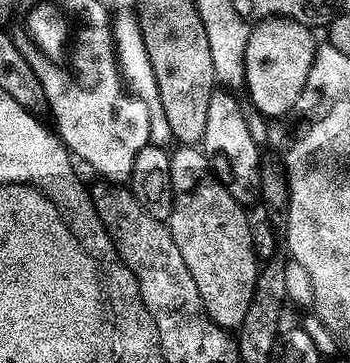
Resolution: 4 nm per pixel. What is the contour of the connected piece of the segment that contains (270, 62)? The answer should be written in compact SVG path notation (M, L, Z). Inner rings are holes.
M270 16L254 25L252 34L246 43L246 52L242 55L242 70L244 73L244 92L250 95L253 111L260 115L273 118L273 116L286 116L298 107L298 99L304 90L304 82L308 82L308 70L312 70L316 39L312 33L311 25L301 24L287 16Z

